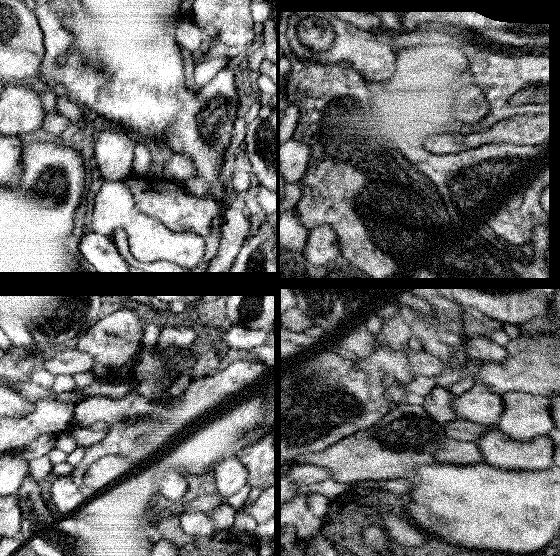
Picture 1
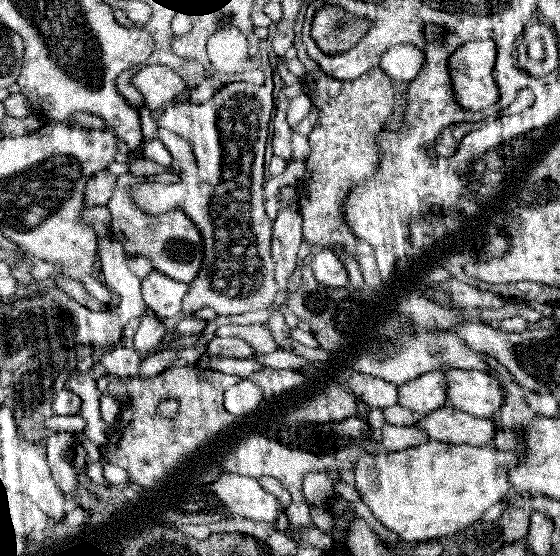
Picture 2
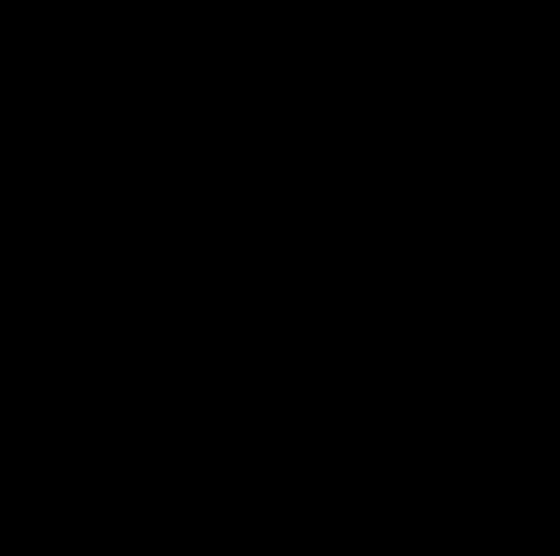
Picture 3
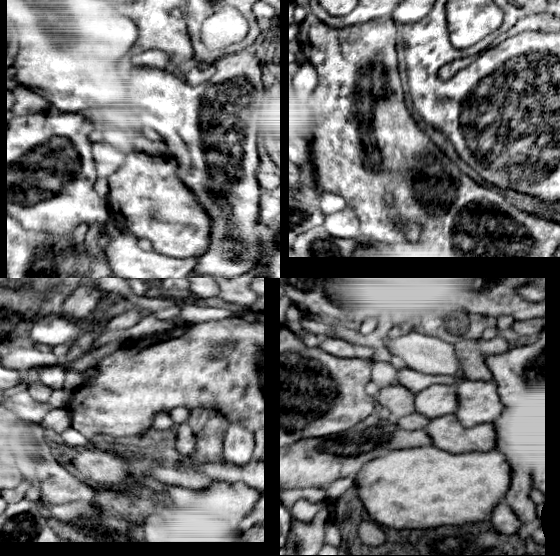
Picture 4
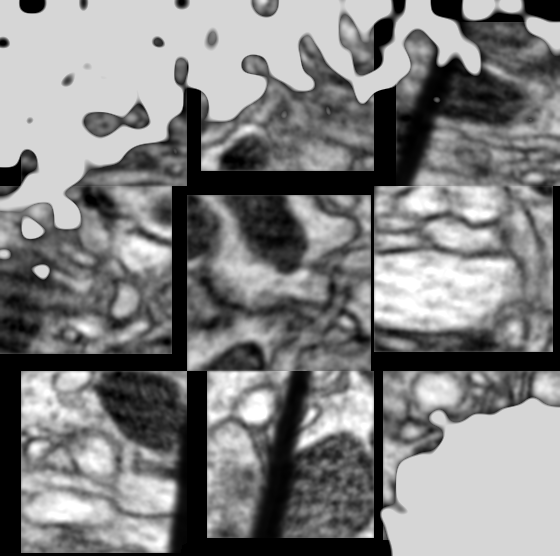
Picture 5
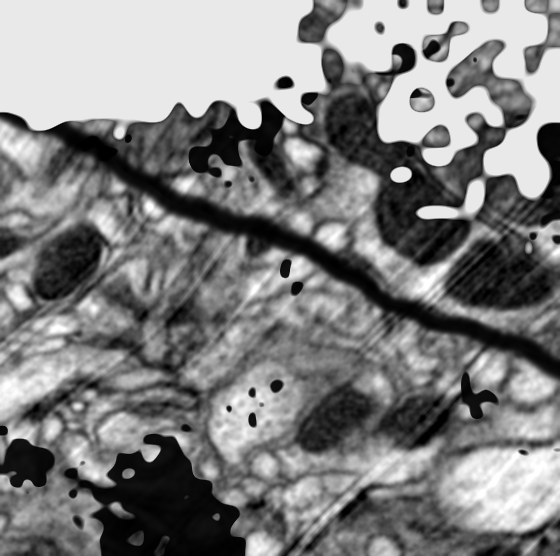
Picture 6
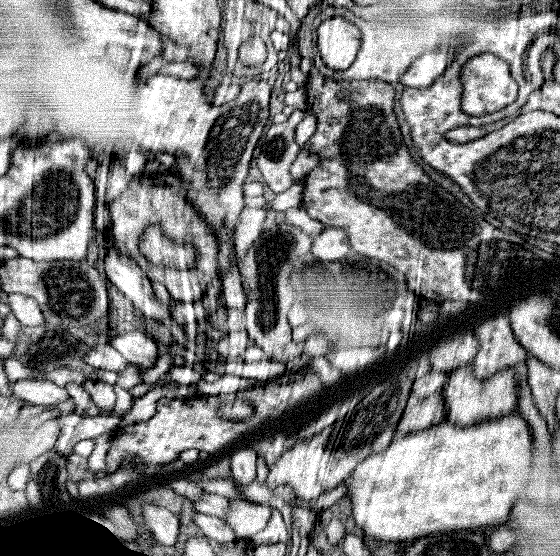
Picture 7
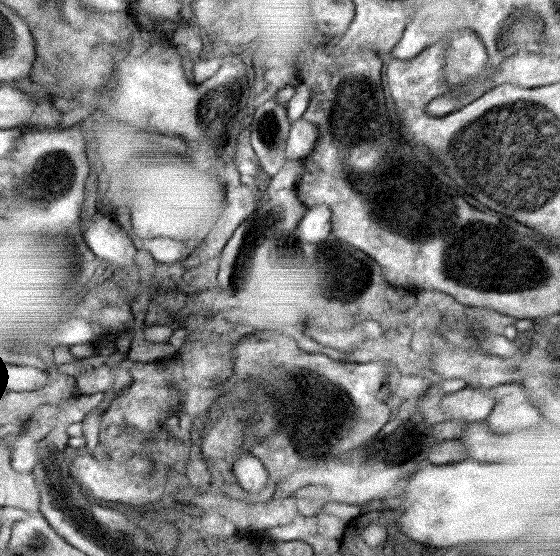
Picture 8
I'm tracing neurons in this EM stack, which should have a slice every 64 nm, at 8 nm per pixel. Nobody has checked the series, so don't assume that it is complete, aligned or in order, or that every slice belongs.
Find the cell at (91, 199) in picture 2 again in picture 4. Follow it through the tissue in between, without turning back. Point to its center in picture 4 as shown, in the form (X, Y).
(107, 158)

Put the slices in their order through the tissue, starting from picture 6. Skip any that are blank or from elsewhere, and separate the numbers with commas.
6, 1, 8, 7, 4, 5, 2

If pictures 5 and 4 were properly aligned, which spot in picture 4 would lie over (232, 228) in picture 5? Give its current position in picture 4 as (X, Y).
(26, 30)

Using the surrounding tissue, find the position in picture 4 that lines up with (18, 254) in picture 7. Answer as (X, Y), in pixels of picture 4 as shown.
(12, 215)

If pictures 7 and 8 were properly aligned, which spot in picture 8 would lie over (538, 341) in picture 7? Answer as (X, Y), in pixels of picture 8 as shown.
(549, 405)

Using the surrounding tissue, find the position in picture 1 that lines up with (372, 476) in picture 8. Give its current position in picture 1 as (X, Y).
(362, 458)

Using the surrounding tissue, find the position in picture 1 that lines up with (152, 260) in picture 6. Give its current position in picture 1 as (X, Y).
(147, 310)

